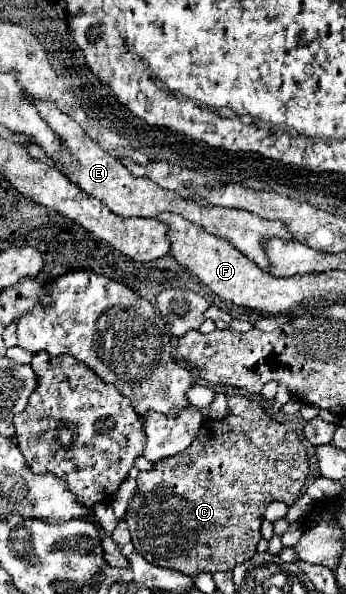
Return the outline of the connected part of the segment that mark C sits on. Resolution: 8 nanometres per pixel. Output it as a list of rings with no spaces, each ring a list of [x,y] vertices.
[[[228,393],[226,397],[228,411],[224,419],[206,419],[196,441],[192,441],[184,453],[156,461],[158,467],[140,471],[136,479],[138,489],[128,503],[124,521],[128,523],[136,551],[156,567],[194,577],[196,573],[230,571],[236,565],[242,565],[256,553],[266,505],[272,501],[292,505],[310,485],[310,443],[302,433],[302,401],[294,395],[290,399],[292,403],[274,407],[274,399],[262,397],[260,393],[254,395],[254,399],[234,393]]]

